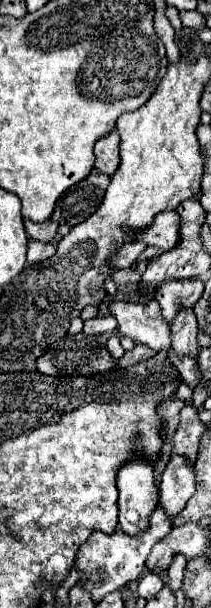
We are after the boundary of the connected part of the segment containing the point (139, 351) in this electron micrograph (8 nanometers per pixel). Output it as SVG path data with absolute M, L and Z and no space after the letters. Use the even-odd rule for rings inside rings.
M135 344L133 350L125 352L125 354L117 360L117 366L121 366L121 368L133 366L133 364L137 364L137 362L141 362L141 360L149 360L153 354L155 354L155 352L149 350L145 344Z

